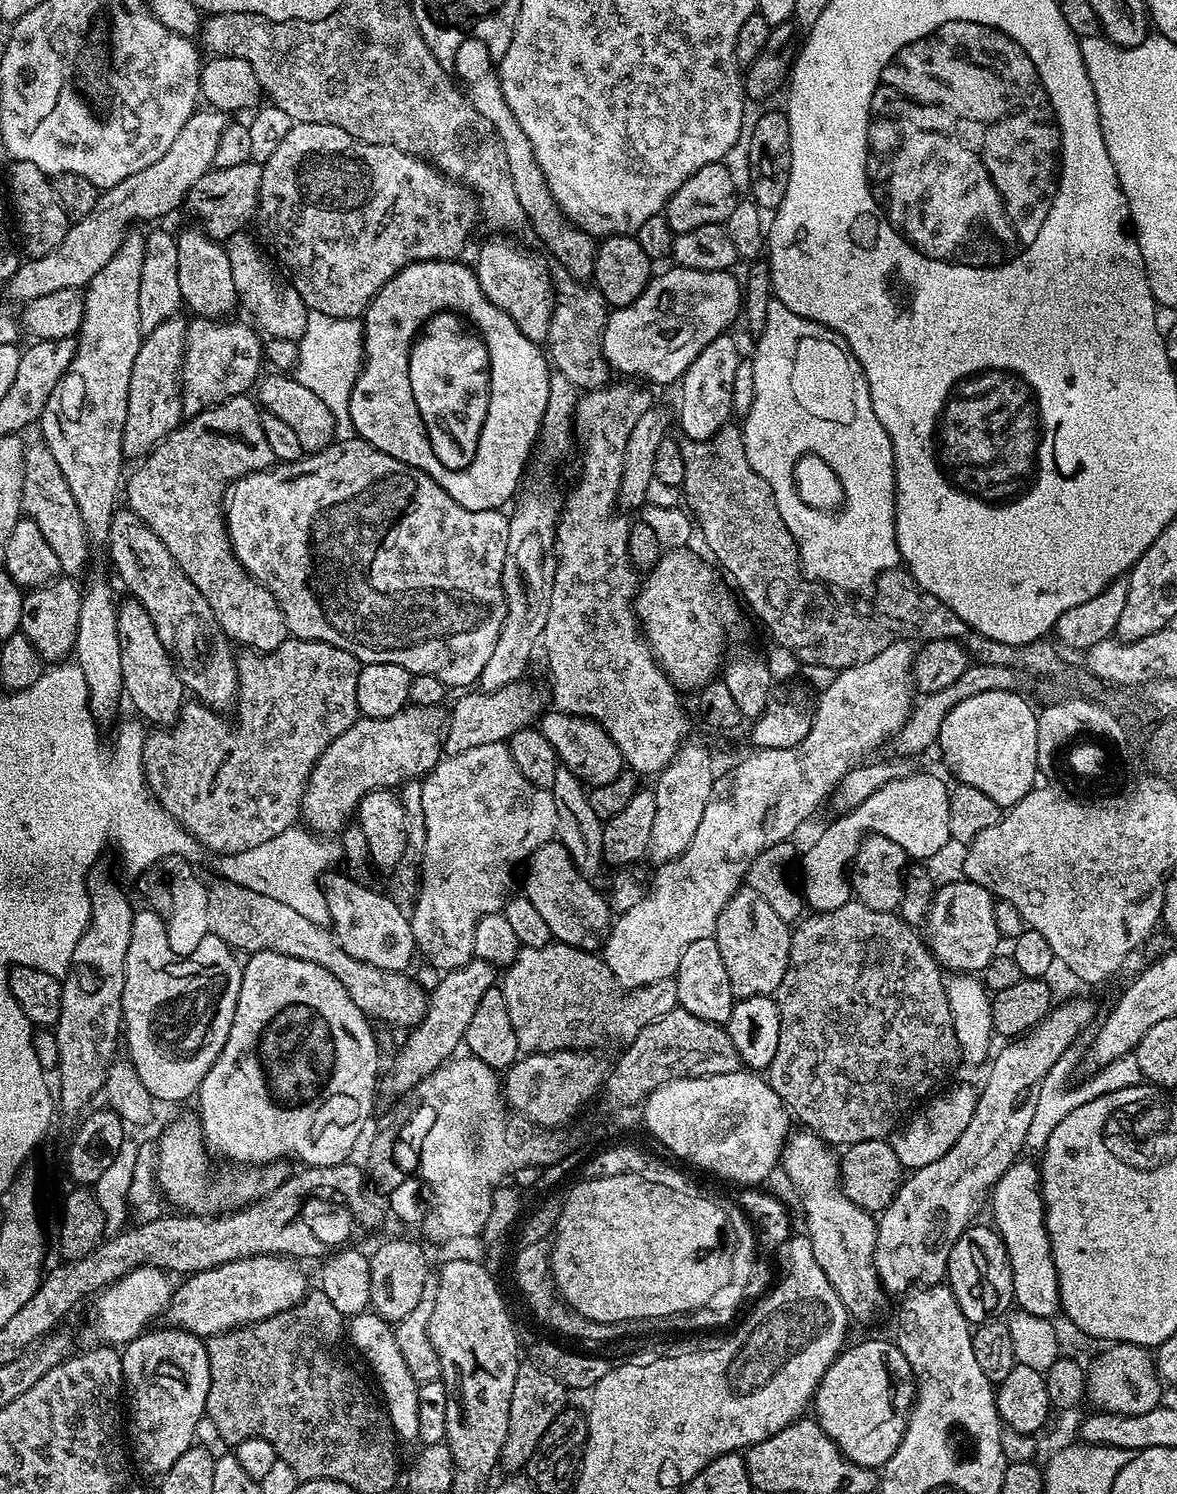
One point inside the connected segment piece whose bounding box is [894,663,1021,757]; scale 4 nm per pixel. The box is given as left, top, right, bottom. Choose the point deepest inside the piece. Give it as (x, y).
(922, 729)

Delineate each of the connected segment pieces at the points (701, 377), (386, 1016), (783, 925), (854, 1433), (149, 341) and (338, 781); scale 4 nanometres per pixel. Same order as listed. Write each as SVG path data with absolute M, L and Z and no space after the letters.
M725 334L714 338L714 342L710 342L710 346L706 346L706 350L702 350L702 354L698 354L698 358L694 358L694 362L690 362L690 366L678 381L678 389L680 388L680 428L688 435L685 437L689 441L712 439L721 428L729 423L728 416L733 415L731 390L734 387L734 374L742 359L742 353L736 349L736 344L730 337L731 335Z
M221 878L218 879L218 885L220 886L220 904L224 904L224 900L228 900L228 904L232 904L232 916L224 913L223 923L219 924L220 928L228 928L228 936L232 936L232 941L228 943L229 948L233 950L245 948L245 953L248 954L254 952L281 952L299 960L314 962L318 966L330 970L330 974L334 974L334 978L338 978L338 982L342 982L342 986L354 1002L354 1006L358 1006L358 1010L362 1010L369 1021L381 1020L384 1024L404 1028L403 1030L411 1030L422 1022L422 1018L428 1009L430 996L426 988L424 992L423 986L418 981L411 980L407 976L409 974L407 971L379 968L373 964L355 960L350 954L346 954L346 950L337 942L335 935L327 927L311 924L309 920L302 918L290 906L278 902L276 898L258 894L254 890L244 889L240 885L231 884Z
M741 890L732 896L716 919L714 939L735 999L775 993L788 965L791 933L789 923L778 918L778 914L750 890Z
M891 1339L864 1340L853 1348L845 1347L826 1370L826 1374L820 1379L820 1385L816 1388L814 1419L850 1462L866 1468L883 1469L884 1463L892 1457L894 1450L898 1450L904 1437L906 1409L910 1404L910 1392L909 1389L908 1392L904 1389L904 1379L911 1376L910 1364L906 1362L902 1350Z
M180 318L164 320L140 341L140 349L130 370L128 393L126 394L126 420L121 432L120 451L132 462L139 461L155 450L160 441L181 423L182 409L178 377L184 341L190 331Z
M408 706L390 718L357 719L346 734L334 738L312 767L304 788L302 820L309 824L307 827L313 833L335 837L357 815L366 794L392 790L392 766L398 766L398 750L414 748L414 734L430 734L430 714L425 709Z

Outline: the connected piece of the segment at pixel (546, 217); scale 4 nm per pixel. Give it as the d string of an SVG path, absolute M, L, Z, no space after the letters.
M477 40L462 42L462 46L458 46L456 51L455 68L457 76L455 79L461 85L462 83L468 84L468 92L466 91L468 103L487 124L492 126L492 131L496 133L496 138L500 141L501 148L504 149L504 161L508 163L508 173L514 184L514 194L518 194L518 202L522 206L530 228L532 224L537 238L552 251L553 258L574 279L591 281L596 271L597 245L594 240L592 244L591 238L582 229L574 228L571 225L573 223L560 211L560 207L552 201L552 195L536 164L526 134L522 134L518 120L514 118L514 114L505 104L504 95L500 90L498 72L486 46Z

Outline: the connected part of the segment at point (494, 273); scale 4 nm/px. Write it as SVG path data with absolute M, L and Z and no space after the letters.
M488 238L492 240L488 240L484 245L480 248L480 253L476 256L476 264L474 263L474 271L476 273L476 281L480 284L480 289L483 292L483 296L488 300L489 304L492 304L496 309L500 309L512 320L514 326L517 327L517 330L527 338L527 340L531 340L533 342L544 342L548 339L548 326L552 321L552 314L554 311L554 304L552 305L552 292L550 290L550 284L548 282L548 276L543 272L542 269L539 268L538 265L535 264L534 261L531 260L530 257L527 256L524 252L519 252L518 249L515 248L514 245L511 244L511 239L508 238Z

